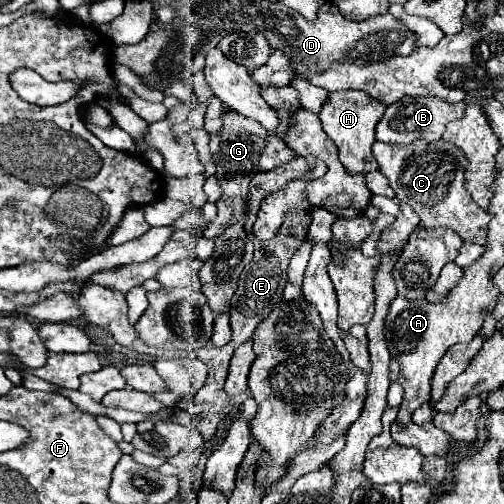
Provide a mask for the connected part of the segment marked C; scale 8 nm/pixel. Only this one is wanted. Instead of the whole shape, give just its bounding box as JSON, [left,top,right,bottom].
[373,139,491,245]

